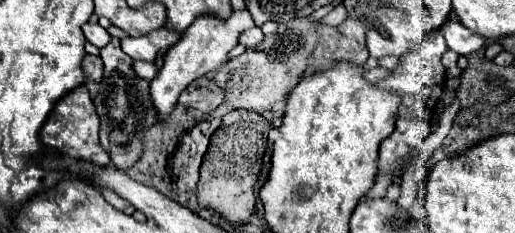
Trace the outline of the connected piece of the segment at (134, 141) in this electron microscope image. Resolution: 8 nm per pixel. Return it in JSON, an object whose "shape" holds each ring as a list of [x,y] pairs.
{"shape":[[[112,38],[112,42],[100,50],[100,58],[104,62],[104,78],[100,94],[94,98],[100,118],[100,144],[116,168],[128,170],[140,160],[144,152],[144,134],[158,124],[158,112],[150,100],[150,82],[136,76],[132,68],[134,60],[122,52],[118,38]]]}

